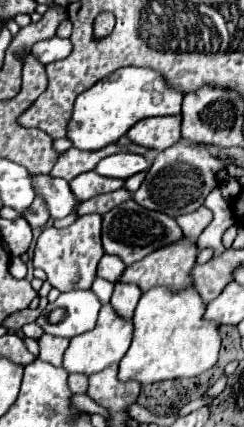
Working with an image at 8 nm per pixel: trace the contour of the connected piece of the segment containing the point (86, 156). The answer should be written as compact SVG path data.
M130 143L128 147L110 145L110 147L104 147L102 151L78 151L78 149L72 147L72 149L60 153L60 157L58 157L54 169L50 171L50 175L64 177L64 179L74 179L80 173L92 171L100 159L104 159L112 153L118 153L118 151L130 151L130 153L140 153L140 155L148 153L148 149L144 149L140 145L134 145L134 143Z

